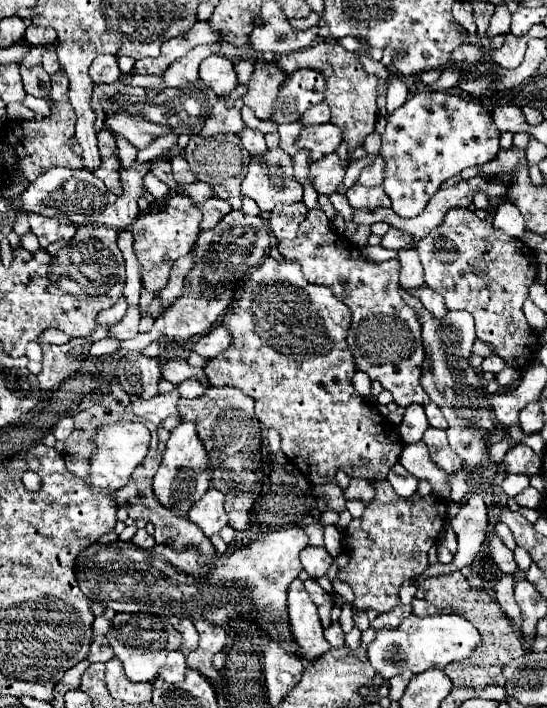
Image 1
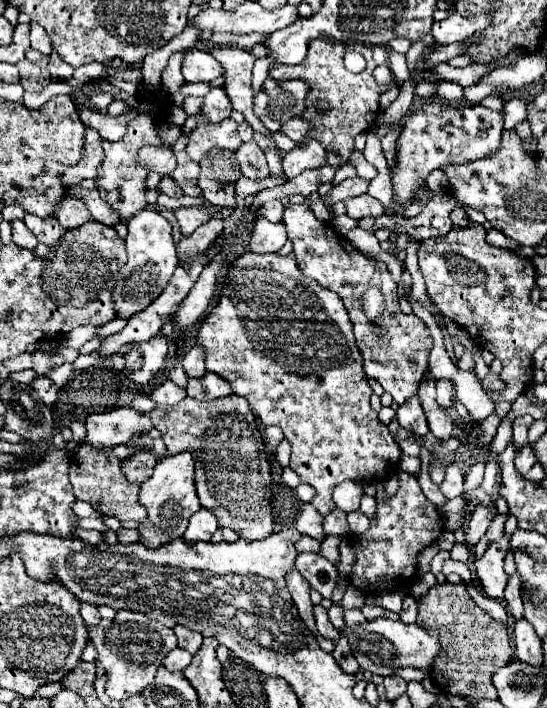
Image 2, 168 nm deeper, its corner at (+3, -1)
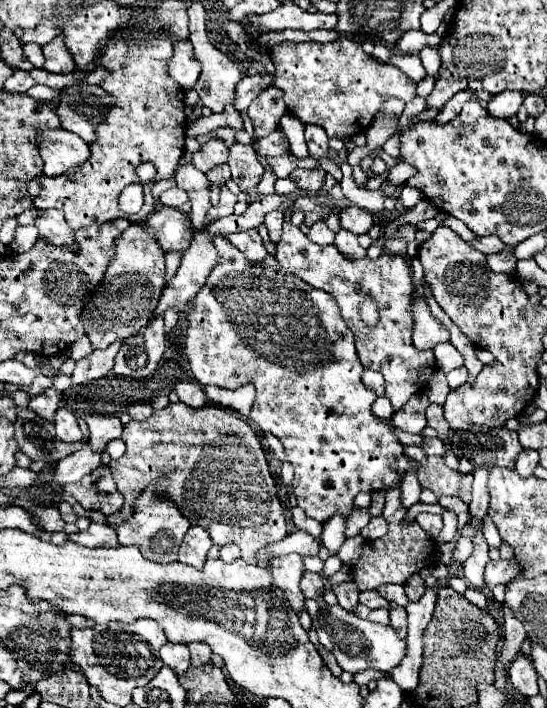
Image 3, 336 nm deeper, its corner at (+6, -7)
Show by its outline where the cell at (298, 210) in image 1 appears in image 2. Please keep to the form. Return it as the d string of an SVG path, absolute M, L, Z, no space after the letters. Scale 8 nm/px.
M259 217L251 233L249 249L253 253L275 253L285 245L285 241L287 241L287 233L283 223L271 223L265 217Z

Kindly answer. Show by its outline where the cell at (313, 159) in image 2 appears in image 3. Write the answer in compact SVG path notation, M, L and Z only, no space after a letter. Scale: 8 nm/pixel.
M296 167L292 173L290 173L290 179L296 181L296 185L308 193L318 193L324 185L324 177L326 177L326 171L324 169L302 169L302 167Z

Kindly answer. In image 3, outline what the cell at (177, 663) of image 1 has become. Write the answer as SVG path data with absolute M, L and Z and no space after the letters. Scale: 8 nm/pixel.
M166 643L160 649L160 659L168 665L176 675L182 675L190 667L190 653L188 647L182 643Z

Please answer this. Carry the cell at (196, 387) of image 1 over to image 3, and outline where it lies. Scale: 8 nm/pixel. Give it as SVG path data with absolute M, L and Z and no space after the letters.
M134 403L134 405L128 409L128 413L132 415L132 419L144 421L144 419L148 419L148 417L154 413L154 409L152 409L150 403Z

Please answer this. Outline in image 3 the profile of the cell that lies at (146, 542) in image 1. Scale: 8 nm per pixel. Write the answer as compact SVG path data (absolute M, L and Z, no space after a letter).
M92 523L88 527L88 531L84 531L84 533L70 535L70 541L86 545L86 547L118 547L116 531L112 527L98 525L98 523Z

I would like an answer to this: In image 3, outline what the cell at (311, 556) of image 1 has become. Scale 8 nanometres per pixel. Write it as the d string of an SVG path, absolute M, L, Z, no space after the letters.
M304 571L302 581L300 581L300 589L304 593L306 599L320 599L324 597L324 579L320 573L312 573L312 571Z

